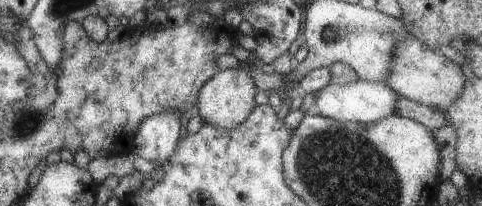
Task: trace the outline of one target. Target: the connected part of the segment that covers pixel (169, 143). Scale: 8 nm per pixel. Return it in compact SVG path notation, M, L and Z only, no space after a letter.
M166 111L145 118L136 129L131 153L152 160L160 168L178 144L179 117L180 113Z

